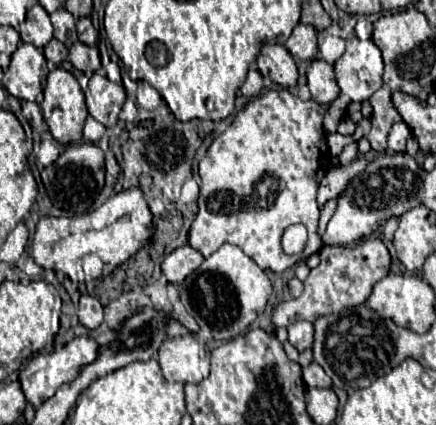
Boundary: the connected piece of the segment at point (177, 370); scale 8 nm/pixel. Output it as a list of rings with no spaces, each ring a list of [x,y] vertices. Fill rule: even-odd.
[[[192,334],[166,338],[158,350],[158,356],[160,368],[168,382],[198,384],[210,372],[210,356]]]

